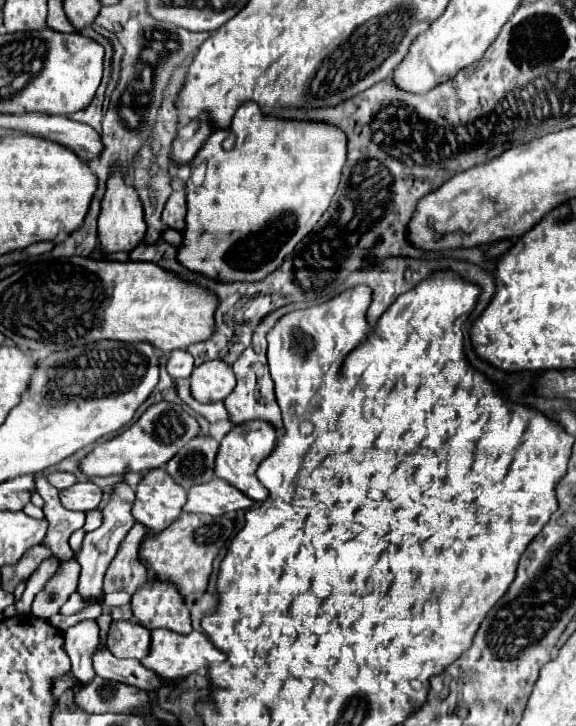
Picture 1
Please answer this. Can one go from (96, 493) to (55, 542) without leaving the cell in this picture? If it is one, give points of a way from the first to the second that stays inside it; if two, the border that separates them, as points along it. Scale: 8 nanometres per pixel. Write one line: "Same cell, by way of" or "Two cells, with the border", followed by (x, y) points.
Two cells, with the border (59, 490), (59, 501), (62, 503), (63, 507), (66, 507), (71, 511), (80, 511), (86, 513)

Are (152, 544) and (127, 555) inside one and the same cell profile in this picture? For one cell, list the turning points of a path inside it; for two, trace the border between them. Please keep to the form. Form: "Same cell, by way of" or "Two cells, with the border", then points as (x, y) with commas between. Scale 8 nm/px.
Two cells, with the border (148, 532), (148, 535), (143, 539), (143, 542), (141, 543), (139, 557), (141, 558), (141, 561), (148, 567), (148, 570), (150, 572)

